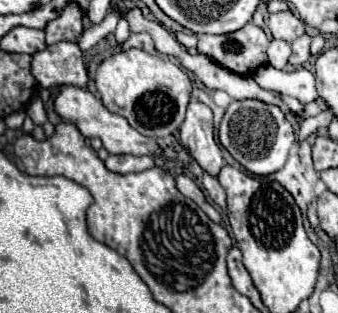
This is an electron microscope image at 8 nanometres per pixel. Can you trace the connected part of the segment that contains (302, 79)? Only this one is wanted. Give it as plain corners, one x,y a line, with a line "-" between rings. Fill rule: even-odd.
262,65
252,77
262,89
296,97
302,103
310,103
318,97
314,87
314,75
308,69
296,69
288,73
288,71
278,71
270,65

